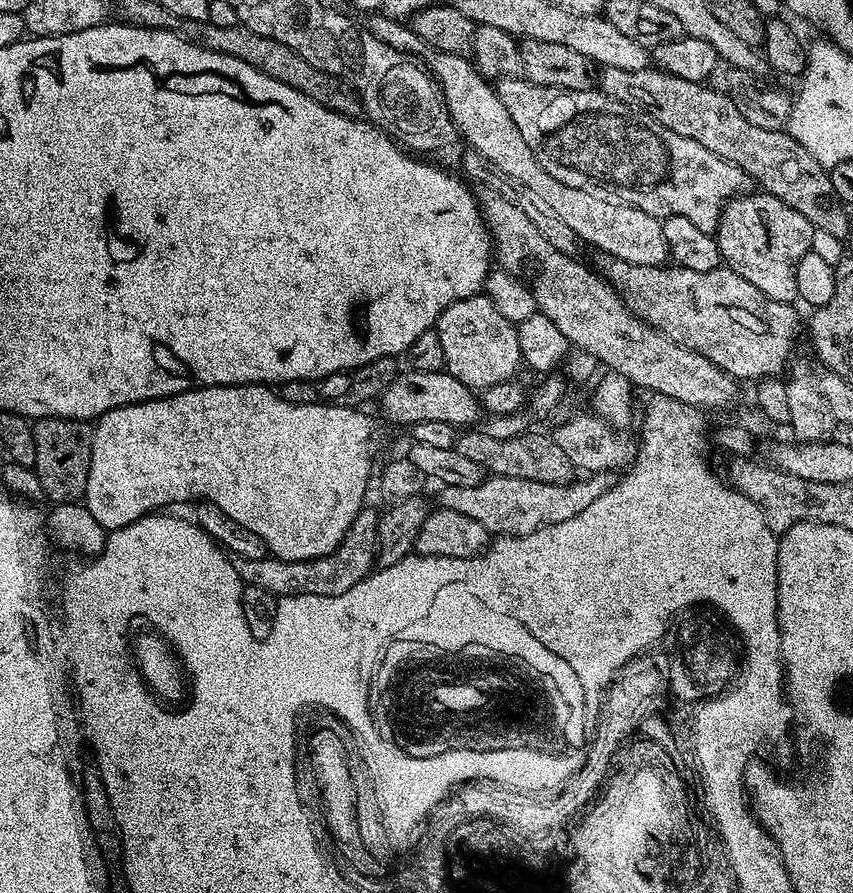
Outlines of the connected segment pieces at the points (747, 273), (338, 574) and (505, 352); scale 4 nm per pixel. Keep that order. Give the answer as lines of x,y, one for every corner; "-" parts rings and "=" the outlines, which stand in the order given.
755,191
733,196
721,210
720,224
714,233
720,259
727,268
734,270
734,274
742,274
746,282
752,283
757,290
762,290
766,298
774,298
774,302
795,305
798,300
798,262
802,262
807,252
813,251
813,226
802,214
798,214
798,210
786,206
786,202
774,198
766,191
=
365,506
354,518
350,530
338,542
336,549
329,555
302,562
290,562
279,560
271,554
262,557
261,560
235,561
236,569
241,580
249,589
261,588
264,592
273,592
273,597
301,596
302,594
318,594
319,596
337,596
346,594
350,586
358,586
362,578
373,571
378,560
380,546
380,512
=
481,294
455,300
436,319
434,330
438,338
442,338
445,369
470,389
489,388
513,379
516,368
522,363
516,325
498,314
498,306
494,306
489,296

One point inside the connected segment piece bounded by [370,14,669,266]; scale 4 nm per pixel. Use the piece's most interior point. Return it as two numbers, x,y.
620,230

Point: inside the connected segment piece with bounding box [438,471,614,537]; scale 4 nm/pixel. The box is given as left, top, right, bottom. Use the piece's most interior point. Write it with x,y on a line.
507,506

